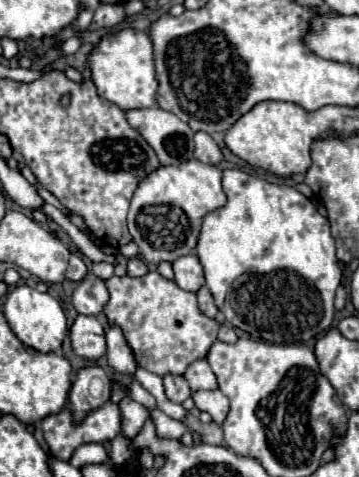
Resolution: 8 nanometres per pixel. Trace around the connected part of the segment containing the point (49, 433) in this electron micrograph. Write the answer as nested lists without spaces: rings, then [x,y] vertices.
[[[107,400],[103,406],[99,406],[97,410],[91,410],[87,412],[85,420],[81,422],[75,422],[73,420],[73,412],[69,408],[69,404],[57,412],[57,414],[49,414],[47,418],[41,420],[41,430],[43,430],[43,436],[45,436],[45,442],[49,444],[49,450],[53,452],[55,458],[59,460],[69,460],[73,450],[81,444],[87,444],[87,442],[95,442],[95,444],[107,444],[111,440],[115,440],[119,434],[121,434],[121,426],[123,426],[123,416],[121,416],[121,410],[119,410],[119,404]]]

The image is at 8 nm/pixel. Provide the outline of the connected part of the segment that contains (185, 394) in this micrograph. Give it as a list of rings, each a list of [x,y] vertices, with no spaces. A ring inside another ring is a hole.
[[[167,374],[163,376],[163,384],[165,384],[165,394],[171,402],[183,404],[183,400],[187,400],[191,396],[189,384],[183,376],[175,376],[175,374]]]

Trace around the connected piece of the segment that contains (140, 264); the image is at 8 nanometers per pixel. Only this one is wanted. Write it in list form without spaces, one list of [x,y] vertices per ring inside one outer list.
[[[133,258],[133,260],[129,260],[129,264],[127,264],[127,272],[129,272],[129,276],[145,276],[145,274],[149,272],[149,268],[147,268],[145,260]]]

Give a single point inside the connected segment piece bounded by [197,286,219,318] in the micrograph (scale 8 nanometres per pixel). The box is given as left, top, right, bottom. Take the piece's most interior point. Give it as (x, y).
(206, 303)

